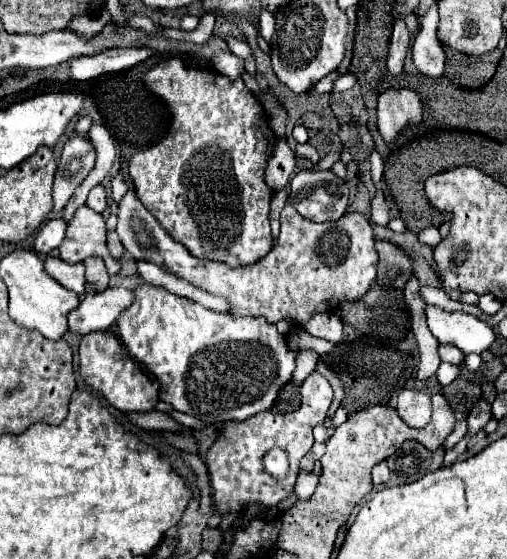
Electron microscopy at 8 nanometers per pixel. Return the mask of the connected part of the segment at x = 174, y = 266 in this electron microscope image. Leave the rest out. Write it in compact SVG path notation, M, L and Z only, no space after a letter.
M130 190L118 204L118 236L124 248L136 258L152 262L168 272L184 278L208 294L230 302L232 316L262 316L270 324L290 320L302 328L316 312L336 310L344 300L360 300L376 278L378 254L374 250L374 234L370 220L360 212L348 212L338 222L316 224L302 218L290 204L280 214L280 238L272 250L250 266L230 268L218 260L202 260L192 256L182 244L176 244L158 220L142 206Z

